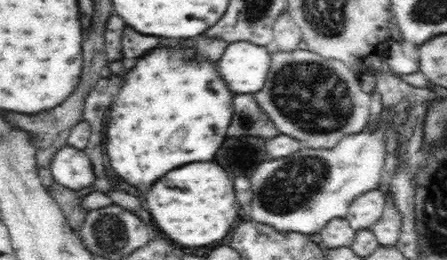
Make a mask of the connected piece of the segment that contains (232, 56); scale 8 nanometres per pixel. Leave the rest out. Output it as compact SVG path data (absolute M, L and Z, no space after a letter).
M248 41L228 43L215 62L220 78L234 94L254 94L262 90L269 70L270 52Z

